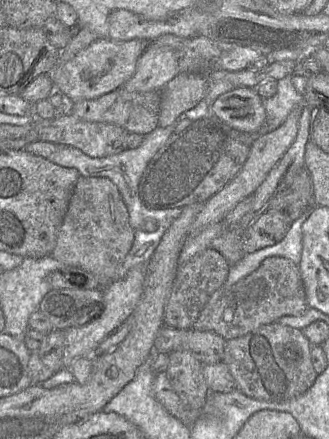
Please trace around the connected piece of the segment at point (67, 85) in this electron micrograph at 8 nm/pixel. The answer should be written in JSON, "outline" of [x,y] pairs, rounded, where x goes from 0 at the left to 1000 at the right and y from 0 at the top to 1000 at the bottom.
{"outline":[[[298,87],[267,107],[237,118],[195,146],[173,148],[152,166],[167,207],[195,216],[210,237],[246,228],[292,226],[377,194],[410,164],[419,134],[453,96],[429,89],[359,93]]]}

